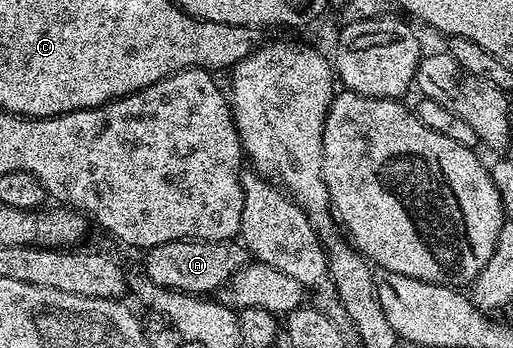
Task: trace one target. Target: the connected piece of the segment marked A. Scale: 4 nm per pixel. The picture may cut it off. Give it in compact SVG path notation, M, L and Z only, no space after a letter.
M174 240L156 248L146 249L144 256L147 257L143 260L142 271L154 284L188 294L218 293L231 283L232 276L240 272L249 260L242 243L229 240Z

